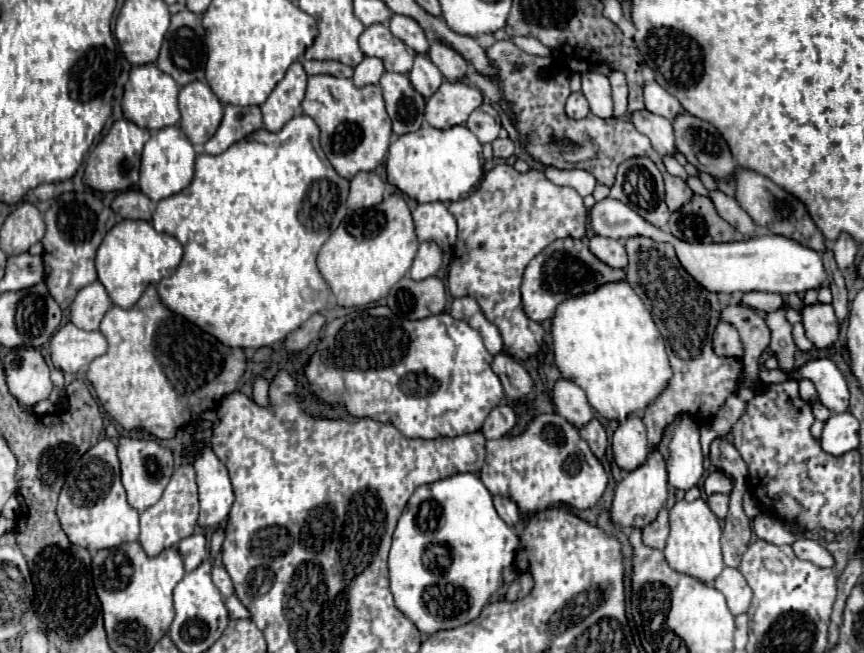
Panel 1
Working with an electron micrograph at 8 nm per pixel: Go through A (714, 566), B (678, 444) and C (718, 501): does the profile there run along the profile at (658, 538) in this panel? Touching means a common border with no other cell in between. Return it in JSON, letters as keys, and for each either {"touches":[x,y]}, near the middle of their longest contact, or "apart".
{"A":{"touches":[669,528]},"B":"apart","C":"apart"}

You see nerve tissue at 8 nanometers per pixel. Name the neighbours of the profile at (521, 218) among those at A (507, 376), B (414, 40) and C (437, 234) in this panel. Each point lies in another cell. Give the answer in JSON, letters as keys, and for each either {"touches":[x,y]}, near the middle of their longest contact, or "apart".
{"A":{"touches":[513,357]},"B":"apart","C":{"touches":[456,226]}}

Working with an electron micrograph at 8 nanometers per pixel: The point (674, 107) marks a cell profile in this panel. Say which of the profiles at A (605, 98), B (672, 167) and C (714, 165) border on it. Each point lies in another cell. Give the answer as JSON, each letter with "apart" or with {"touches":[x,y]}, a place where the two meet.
{"A":"apart","B":"apart","C":{"touches":[676,114]}}

